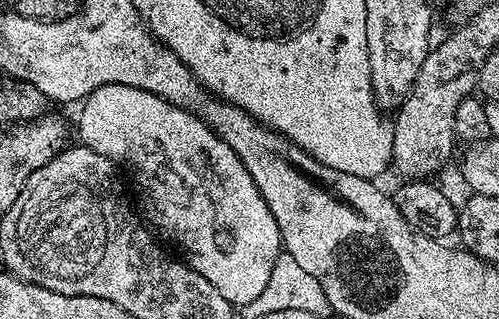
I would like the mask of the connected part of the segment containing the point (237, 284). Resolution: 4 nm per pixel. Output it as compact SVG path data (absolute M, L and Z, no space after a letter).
M105 84L81 101L80 108L78 136L82 140L79 141L96 150L96 154L104 154L115 165L134 171L134 180L150 211L149 227L156 232L158 228L159 237L167 236L186 248L187 257L198 256L197 263L203 269L218 272L216 283L219 288L228 290L231 301L245 302L258 297L272 275L276 258L284 251L282 235L276 226L276 218L272 218L272 210L268 210L268 202L264 202L260 190L256 190L256 182L252 182L252 174L248 174L236 150L232 150L232 146L221 140L198 116L136 86Z

